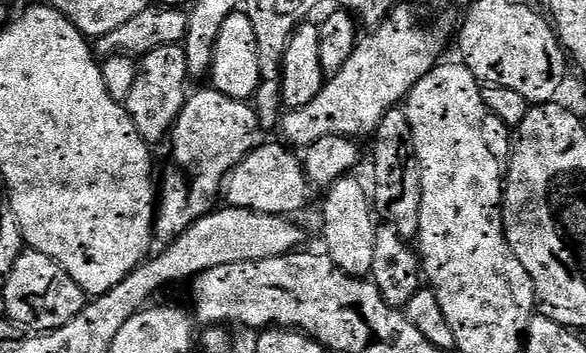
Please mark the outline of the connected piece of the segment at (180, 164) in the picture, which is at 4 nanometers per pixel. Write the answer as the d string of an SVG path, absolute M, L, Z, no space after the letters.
M213 88L205 89L206 90L198 90L195 94L193 91L193 93L187 97L184 108L180 112L180 116L178 117L177 122L175 122L172 131L172 143L174 142L174 147L170 150L170 167L167 168L166 175L163 176L162 182L160 178L160 201L156 206L156 238L157 241L162 241L162 244L173 242L174 239L179 238L193 222L200 220L205 214L209 214L211 210L215 209L217 202L214 201L216 201L217 198L219 201L220 195L224 190L224 183L226 179L230 177L230 173L233 172L233 170L236 169L236 167L238 167L256 147L263 145L264 142L264 138L262 138L264 137L264 131L260 124L260 120L258 119L258 111L254 109L250 102L232 100L228 96L224 96L224 92L220 92Z

